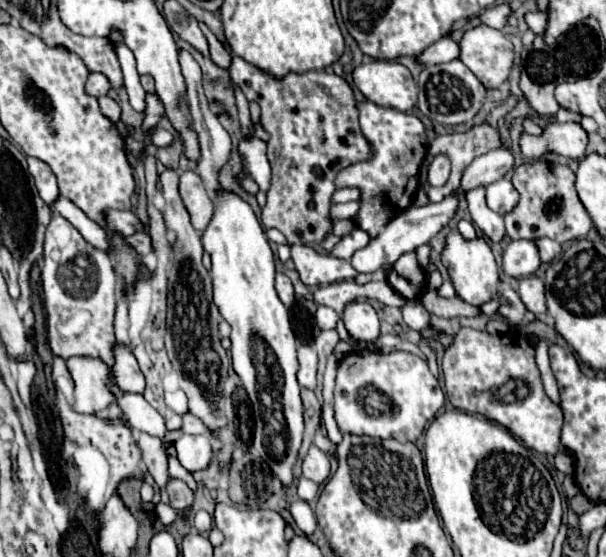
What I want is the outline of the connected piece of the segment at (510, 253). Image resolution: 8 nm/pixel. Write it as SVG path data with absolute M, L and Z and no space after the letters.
M510 240L502 252L502 268L506 276L524 278L538 270L540 256L532 240Z

